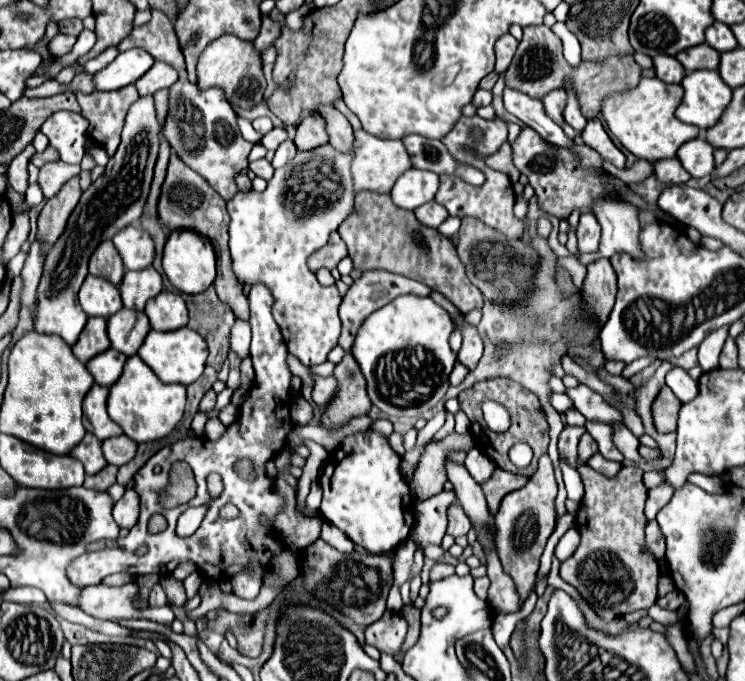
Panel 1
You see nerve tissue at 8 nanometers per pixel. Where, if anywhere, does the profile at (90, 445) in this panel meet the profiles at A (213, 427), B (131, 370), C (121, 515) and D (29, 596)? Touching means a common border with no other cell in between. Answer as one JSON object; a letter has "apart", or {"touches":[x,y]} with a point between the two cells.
{"A":"apart","B":"apart","C":"apart","D":"apart"}

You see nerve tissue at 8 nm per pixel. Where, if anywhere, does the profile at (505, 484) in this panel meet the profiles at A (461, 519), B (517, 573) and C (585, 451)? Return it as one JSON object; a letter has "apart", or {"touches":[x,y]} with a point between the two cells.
{"A":"apart","B":{"touches":[509,493]},"C":"apart"}

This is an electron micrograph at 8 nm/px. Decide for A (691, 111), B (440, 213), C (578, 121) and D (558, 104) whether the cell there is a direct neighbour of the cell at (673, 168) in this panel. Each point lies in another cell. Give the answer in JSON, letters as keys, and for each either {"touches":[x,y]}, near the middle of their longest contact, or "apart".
{"A":"apart","B":"apart","C":"apart","D":"apart"}

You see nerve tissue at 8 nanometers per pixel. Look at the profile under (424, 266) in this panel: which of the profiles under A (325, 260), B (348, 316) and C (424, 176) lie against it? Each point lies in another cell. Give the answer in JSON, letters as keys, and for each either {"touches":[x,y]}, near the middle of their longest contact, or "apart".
{"A":{"touches":[344,242]},"B":{"touches":[401,275]},"C":{"touches":[397,205]}}

